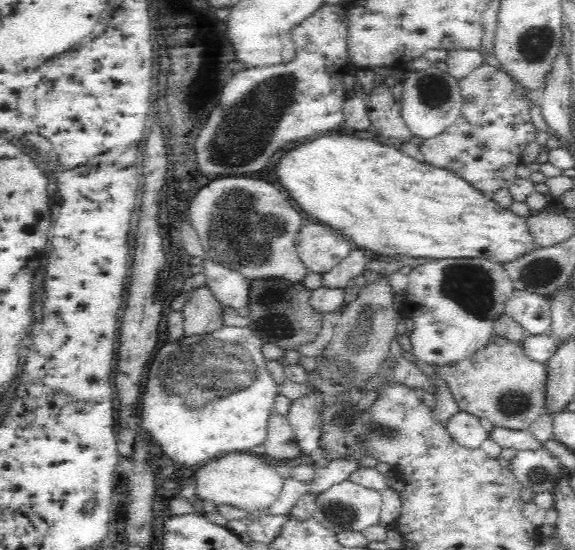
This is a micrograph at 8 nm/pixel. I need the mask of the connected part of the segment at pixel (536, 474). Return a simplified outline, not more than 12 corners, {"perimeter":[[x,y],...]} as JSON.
{"perimeter":[[516,450],[517,480],[533,492],[551,491],[558,460],[550,452]]}

